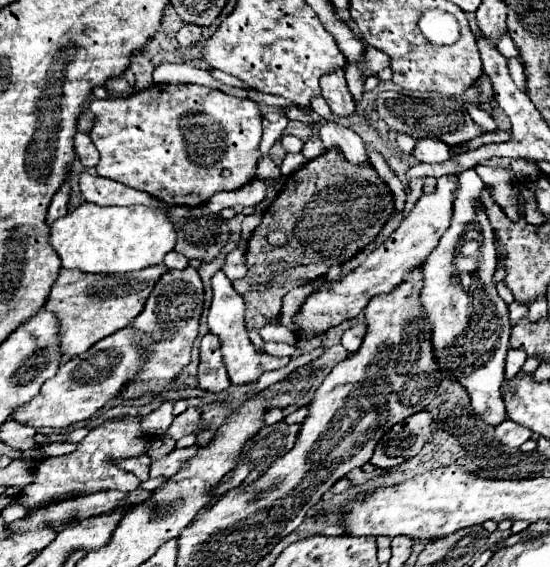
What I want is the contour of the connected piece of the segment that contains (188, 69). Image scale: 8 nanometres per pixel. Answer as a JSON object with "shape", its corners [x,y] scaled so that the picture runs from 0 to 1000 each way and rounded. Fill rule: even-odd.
{"shape":[[[296,109],[289,116],[282,116],[278,123],[278,145],[282,148],[315,148],[315,145],[358,145],[358,148],[373,148],[373,152],[384,152],[384,155],[395,155],[395,159],[405,159],[405,162],[420,162],[435,173],[449,173],[449,166],[435,155],[424,155],[424,152],[409,152],[409,148],[398,148],[395,141],[387,141],[373,123],[362,123],[362,120],[351,120],[344,113],[307,113],[307,109]]]}

